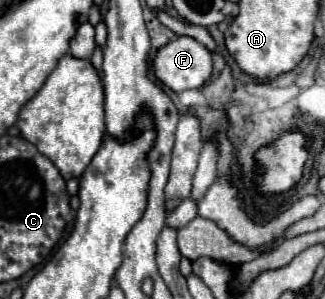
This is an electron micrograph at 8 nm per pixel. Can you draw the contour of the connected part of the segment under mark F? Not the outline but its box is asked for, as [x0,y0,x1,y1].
[154,36,212,92]

